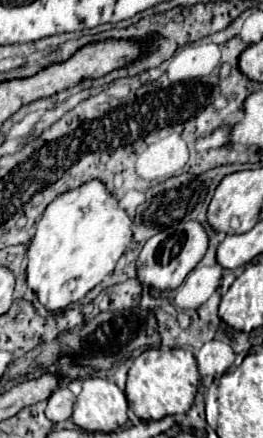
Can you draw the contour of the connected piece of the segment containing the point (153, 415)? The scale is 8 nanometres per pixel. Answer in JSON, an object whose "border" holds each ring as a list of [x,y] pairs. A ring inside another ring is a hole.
{"border":[[[147,349],[131,365],[125,395],[129,409],[143,421],[159,421],[167,415],[183,415],[191,409],[199,389],[199,371],[189,349]]]}

